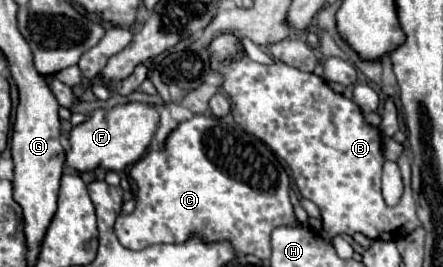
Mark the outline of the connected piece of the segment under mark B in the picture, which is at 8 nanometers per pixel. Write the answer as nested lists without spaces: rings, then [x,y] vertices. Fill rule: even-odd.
[[[223,33],[209,43],[211,69],[221,75],[223,79],[221,89],[235,105],[233,117],[247,133],[261,139],[267,147],[271,147],[276,157],[289,165],[289,169],[293,171],[293,179],[299,187],[299,193],[305,199],[311,199],[315,205],[319,205],[323,229],[331,237],[343,235],[343,233],[345,235],[363,233],[369,239],[397,241],[399,237],[405,237],[407,233],[421,227],[421,221],[415,211],[415,199],[411,201],[411,151],[409,149],[403,149],[403,153],[397,159],[399,169],[403,173],[403,183],[405,183],[403,203],[389,207],[381,197],[381,167],[385,163],[383,137],[377,127],[371,127],[363,119],[359,105],[347,99],[345,95],[331,91],[327,81],[317,77],[315,73],[299,71],[291,65],[283,65],[283,61],[273,61],[271,65],[255,63],[247,57],[247,53],[243,53],[243,57],[237,59],[239,47],[241,47],[241,41],[231,33]]]

